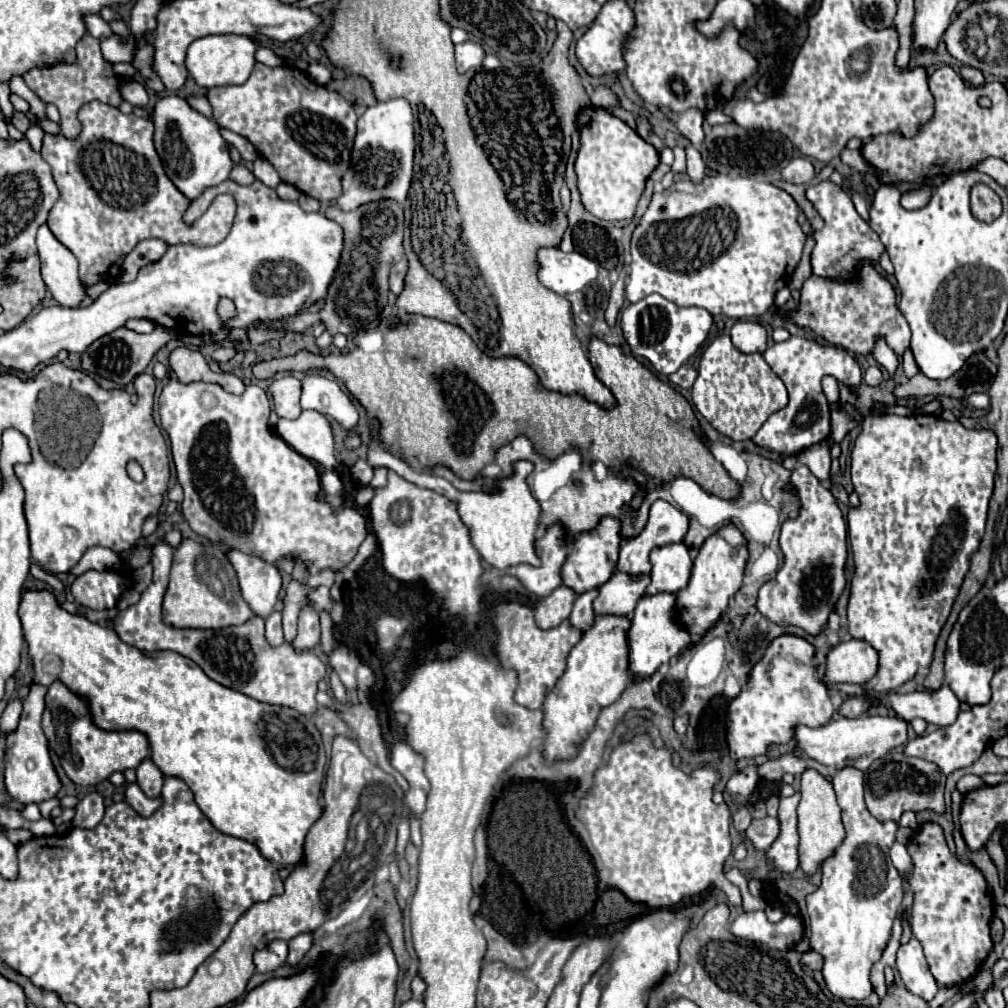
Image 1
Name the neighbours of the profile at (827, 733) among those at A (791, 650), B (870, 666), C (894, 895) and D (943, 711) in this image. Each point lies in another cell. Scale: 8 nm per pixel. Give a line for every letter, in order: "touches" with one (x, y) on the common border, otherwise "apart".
A: touches (807, 726)
B: apart
C: touches (847, 765)
D: touches (902, 718)

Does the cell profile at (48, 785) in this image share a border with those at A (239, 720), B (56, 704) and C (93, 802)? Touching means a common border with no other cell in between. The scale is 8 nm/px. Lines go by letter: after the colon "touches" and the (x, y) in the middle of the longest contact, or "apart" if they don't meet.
A: touches (40, 684)
B: touches (42, 718)
C: apart

